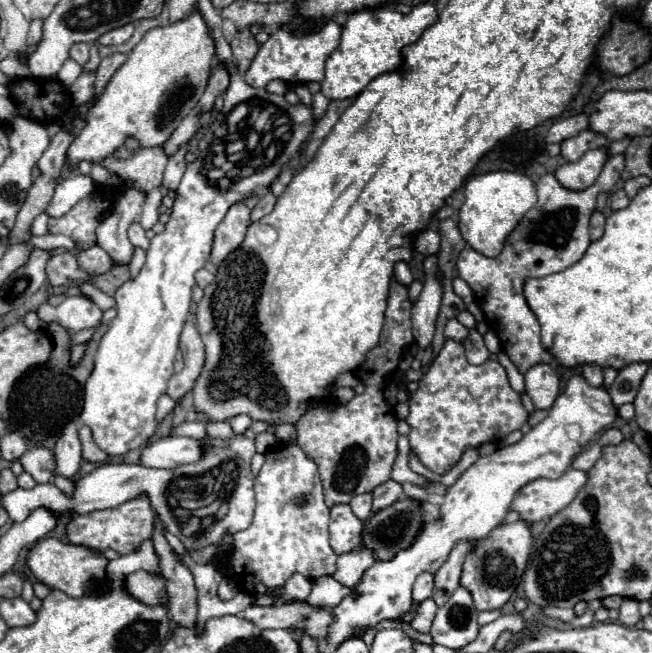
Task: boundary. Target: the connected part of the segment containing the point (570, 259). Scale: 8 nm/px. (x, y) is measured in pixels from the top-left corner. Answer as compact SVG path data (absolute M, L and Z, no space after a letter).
M612 156L600 172L598 180L586 190L568 190L554 178L554 174L544 174L536 184L536 206L524 214L514 232L506 238L504 248L496 258L488 258L470 246L466 246L458 256L458 276L474 290L476 304L482 308L486 320L490 324L500 324L490 328L494 328L496 336L500 338L502 350L522 374L534 364L554 362L554 356L540 344L540 334L536 334L538 322L528 302L524 300L524 282L528 278L542 278L554 272L562 272L584 256L592 242L588 224L592 212L596 210L596 198L598 194L610 192L614 188L614 184L620 180L622 168L624 156Z

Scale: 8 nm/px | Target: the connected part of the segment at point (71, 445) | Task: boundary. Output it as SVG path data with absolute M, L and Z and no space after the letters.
M72 422L64 426L62 436L58 438L58 444L54 448L54 456L56 456L54 474L72 478L80 470L80 462L82 462L80 440L78 440L78 430Z

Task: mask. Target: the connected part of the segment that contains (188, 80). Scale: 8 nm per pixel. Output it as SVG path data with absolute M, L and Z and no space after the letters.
M198 10L170 26L148 30L128 60L116 70L102 96L76 108L76 116L84 116L86 126L70 144L68 162L72 166L80 160L98 164L112 156L124 144L126 136L138 138L142 148L162 146L204 94L214 56L214 40Z

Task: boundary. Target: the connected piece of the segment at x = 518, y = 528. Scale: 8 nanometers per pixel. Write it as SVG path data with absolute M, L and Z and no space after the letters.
M524 520L512 524L500 524L484 540L478 540L474 544L474 548L468 552L464 560L460 586L472 594L476 610L498 610L510 600L512 592L516 590L526 570L530 548L532 548L532 532L530 524Z

